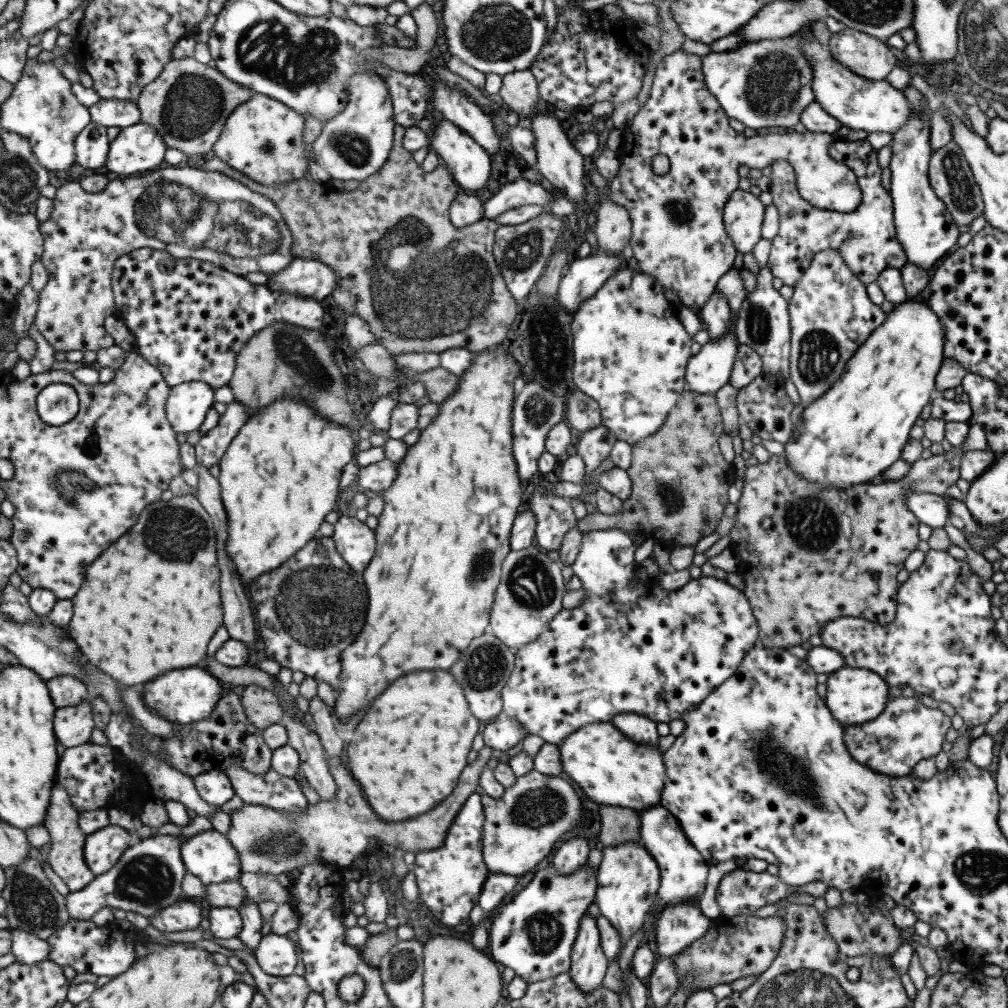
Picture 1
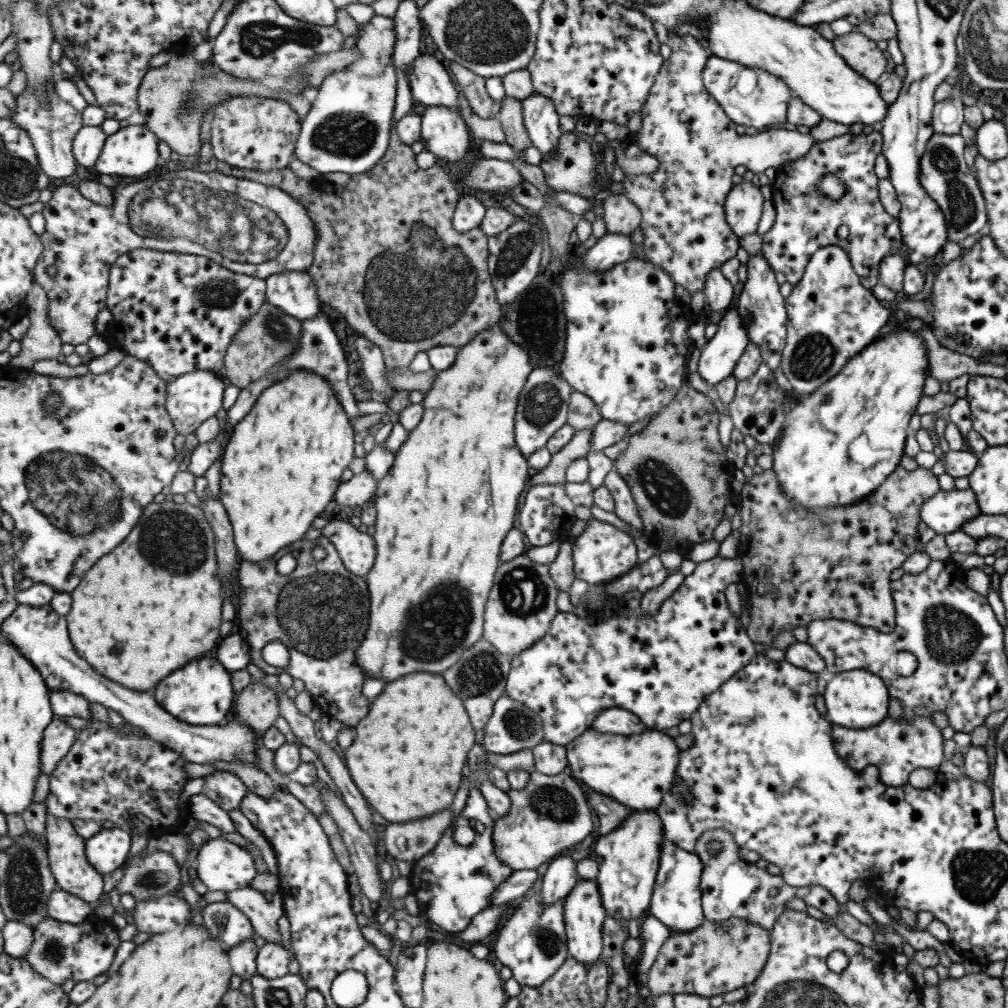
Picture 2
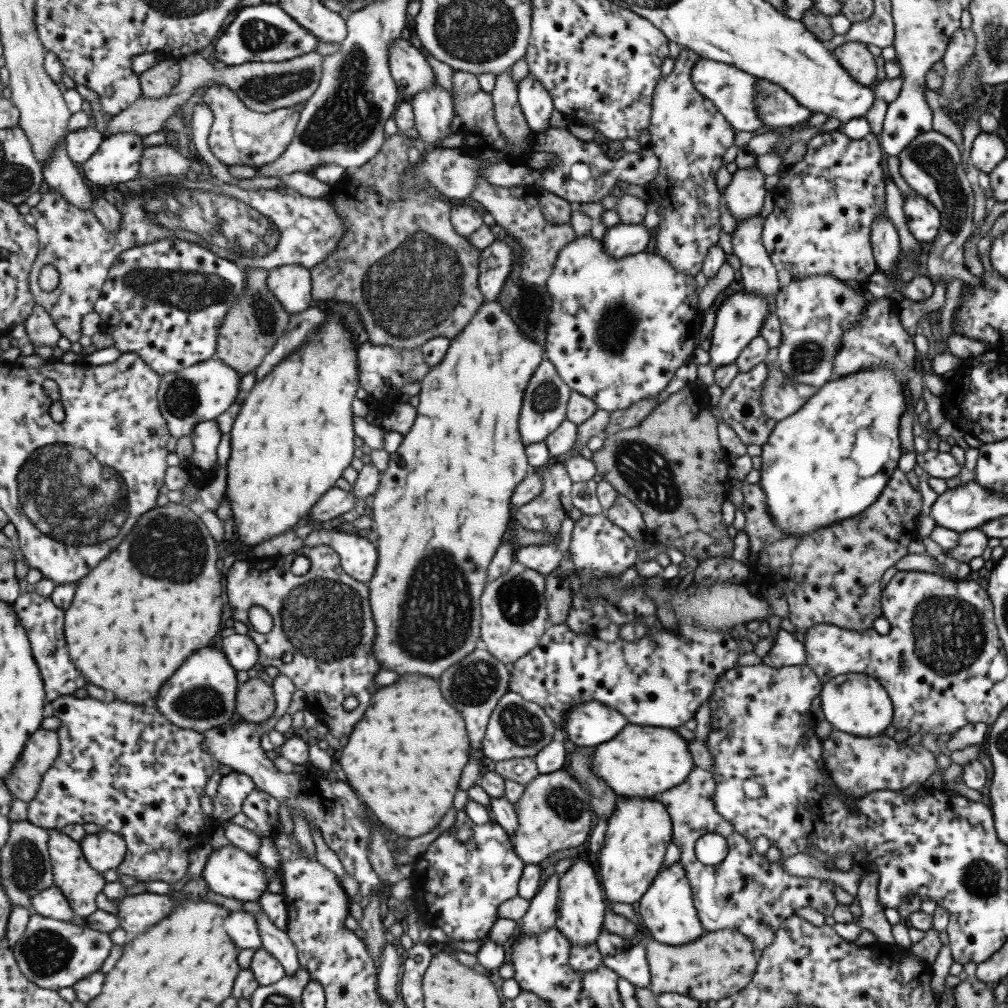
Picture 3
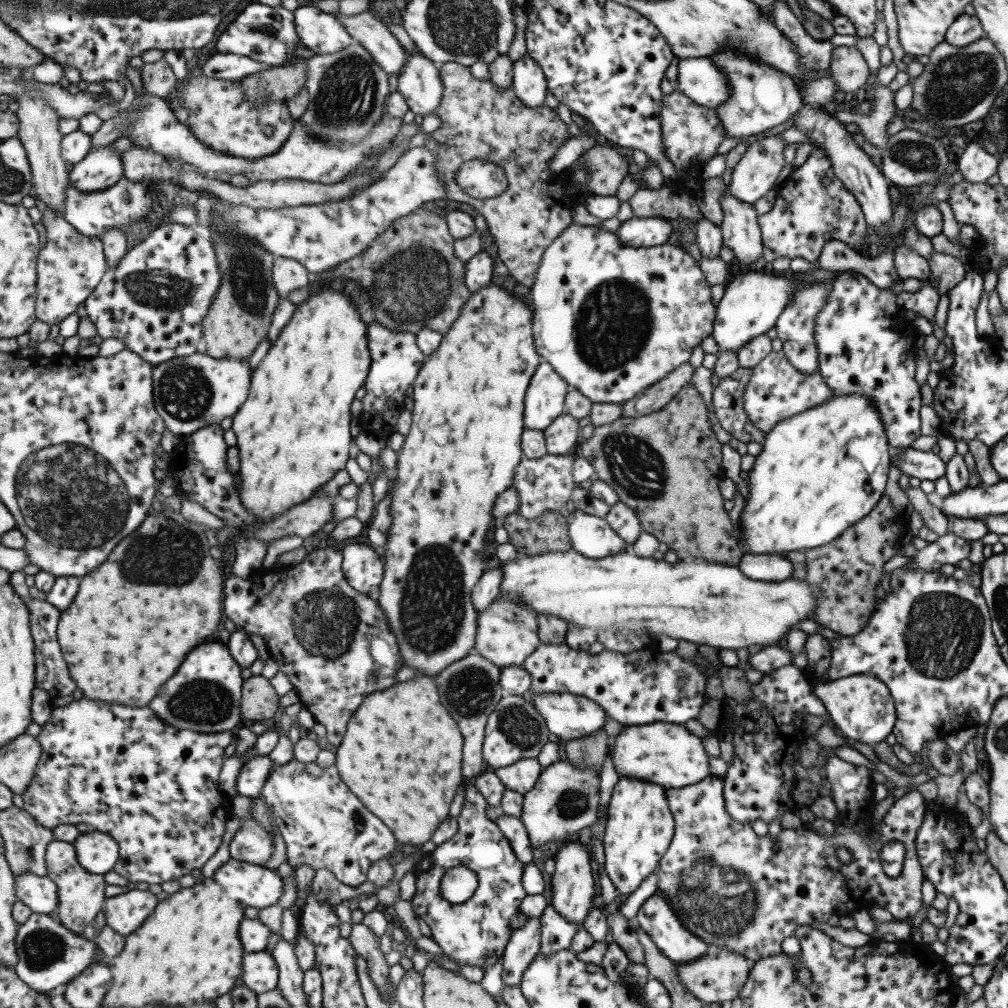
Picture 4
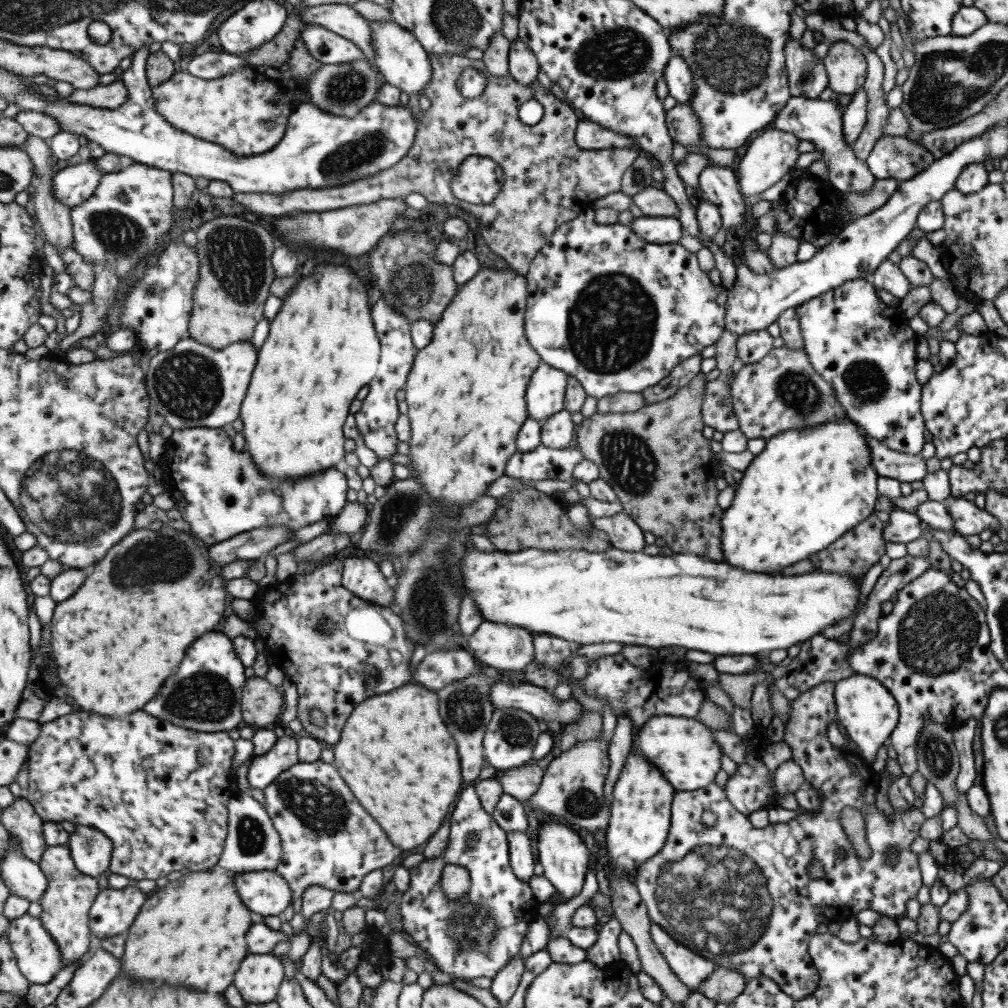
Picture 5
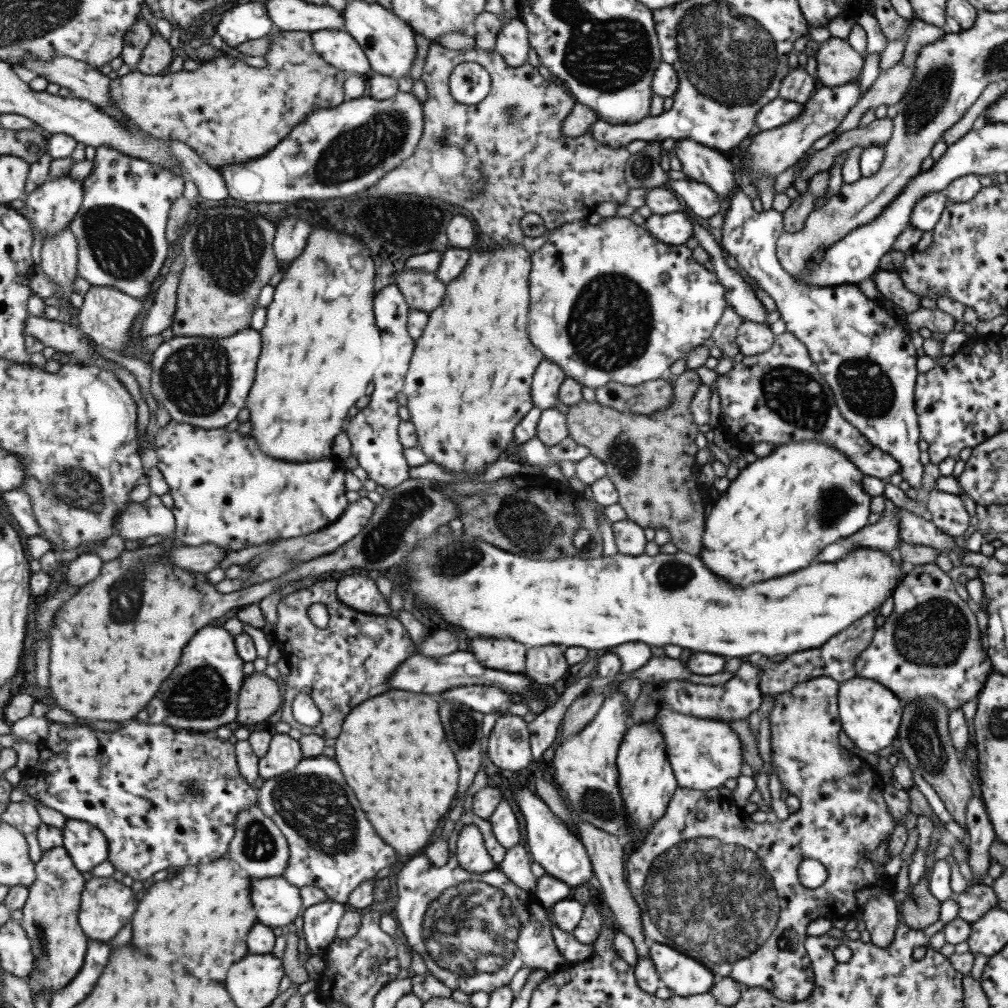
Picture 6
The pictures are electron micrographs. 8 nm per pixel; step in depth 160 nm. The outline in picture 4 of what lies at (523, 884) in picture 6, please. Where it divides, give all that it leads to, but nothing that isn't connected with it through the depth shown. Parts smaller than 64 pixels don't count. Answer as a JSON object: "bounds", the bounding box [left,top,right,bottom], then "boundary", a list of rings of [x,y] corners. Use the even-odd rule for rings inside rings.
{"bounds":[497,811,533,865],"boundary":[[[498,811],[497,824],[505,836],[512,843],[516,855],[524,862],[529,865],[533,862],[533,846],[529,836],[528,828],[521,819],[517,817],[511,817]]]}

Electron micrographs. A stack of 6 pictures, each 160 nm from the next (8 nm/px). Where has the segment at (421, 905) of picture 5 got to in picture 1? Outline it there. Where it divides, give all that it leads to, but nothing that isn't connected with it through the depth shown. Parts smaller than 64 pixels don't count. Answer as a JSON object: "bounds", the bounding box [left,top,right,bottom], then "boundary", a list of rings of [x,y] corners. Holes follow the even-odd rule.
{"bounds":[412,793,493,926],"boundary":[[[473,793],[467,799],[451,825],[443,846],[415,854],[412,869],[419,897],[432,914],[447,926],[461,926],[470,921],[472,910],[479,904],[484,892],[484,884],[493,873],[484,859],[486,814],[482,795]]]}

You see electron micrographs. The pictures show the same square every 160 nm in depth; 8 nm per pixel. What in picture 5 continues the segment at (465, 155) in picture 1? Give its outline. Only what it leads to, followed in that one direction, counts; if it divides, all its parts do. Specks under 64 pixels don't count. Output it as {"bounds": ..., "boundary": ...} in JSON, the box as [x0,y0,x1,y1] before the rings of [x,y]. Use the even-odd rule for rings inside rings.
{"bounds":[370,19,432,96],"boundary":[[[395,19],[385,21],[370,21],[373,34],[375,58],[373,66],[381,72],[383,81],[394,84],[403,92],[425,96],[424,90],[432,77],[432,62],[430,54],[419,42],[414,32],[403,28]]]}

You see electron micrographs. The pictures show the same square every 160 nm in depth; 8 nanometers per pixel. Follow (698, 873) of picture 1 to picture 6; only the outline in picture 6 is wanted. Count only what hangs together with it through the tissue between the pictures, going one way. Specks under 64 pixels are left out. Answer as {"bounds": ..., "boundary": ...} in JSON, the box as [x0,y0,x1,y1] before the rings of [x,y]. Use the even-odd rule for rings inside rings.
{"bounds":[648,942,715,997],"boundary":[[[649,942],[648,953],[659,980],[675,996],[688,997],[708,993],[715,981],[710,970],[670,946]]]}

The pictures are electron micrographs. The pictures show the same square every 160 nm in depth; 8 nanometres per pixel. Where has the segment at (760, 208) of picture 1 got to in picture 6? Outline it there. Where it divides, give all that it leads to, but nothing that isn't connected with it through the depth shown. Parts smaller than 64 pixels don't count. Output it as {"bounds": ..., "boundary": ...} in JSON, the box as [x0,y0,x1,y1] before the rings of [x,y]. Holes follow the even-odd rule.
{"bounds":[743,78,859,177],"boundary":[[[857,78],[841,86],[822,86],[802,104],[804,107],[795,118],[771,130],[759,131],[747,147],[748,158],[743,162],[746,171],[754,177],[776,176],[795,165],[817,138],[832,132],[843,120],[848,110],[858,101],[859,85]]]}

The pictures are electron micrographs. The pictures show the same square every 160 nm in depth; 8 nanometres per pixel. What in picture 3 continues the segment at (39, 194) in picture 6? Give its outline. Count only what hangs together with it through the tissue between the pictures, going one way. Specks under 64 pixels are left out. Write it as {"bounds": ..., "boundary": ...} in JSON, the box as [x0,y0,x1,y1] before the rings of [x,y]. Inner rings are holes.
{"bounds":[82,131,146,188],"boundary":[[[121,131],[105,137],[99,150],[82,163],[83,175],[95,188],[135,180],[140,176],[141,158],[146,148],[142,136],[134,132]]]}

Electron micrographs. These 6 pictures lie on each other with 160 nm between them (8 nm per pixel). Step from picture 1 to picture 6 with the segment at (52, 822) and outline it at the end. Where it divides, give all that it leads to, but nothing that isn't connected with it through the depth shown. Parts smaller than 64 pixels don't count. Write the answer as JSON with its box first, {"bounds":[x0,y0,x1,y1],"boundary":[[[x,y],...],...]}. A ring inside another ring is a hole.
{"bounds":[19,846,91,995],"boundary":[[[64,846],[44,851],[42,859],[36,863],[36,878],[19,920],[27,931],[35,957],[35,970],[25,978],[33,995],[40,990],[59,991],[69,986],[84,968],[91,940],[80,925],[79,917],[88,880],[76,867],[69,851]]]}

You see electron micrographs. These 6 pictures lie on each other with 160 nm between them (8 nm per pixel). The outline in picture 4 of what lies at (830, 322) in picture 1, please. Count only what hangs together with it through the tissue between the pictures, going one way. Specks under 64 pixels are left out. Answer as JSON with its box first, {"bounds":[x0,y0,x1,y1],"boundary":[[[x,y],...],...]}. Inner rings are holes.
{"bounds":[774,284,830,374],"boundary":[[[817,284],[801,285],[801,287],[796,288],[792,292],[792,299],[779,313],[774,326],[777,332],[777,339],[781,341],[782,345],[780,352],[794,369],[803,374],[815,373],[818,370],[817,343],[813,341],[814,318],[819,309],[822,309],[830,287],[830,284]]]}

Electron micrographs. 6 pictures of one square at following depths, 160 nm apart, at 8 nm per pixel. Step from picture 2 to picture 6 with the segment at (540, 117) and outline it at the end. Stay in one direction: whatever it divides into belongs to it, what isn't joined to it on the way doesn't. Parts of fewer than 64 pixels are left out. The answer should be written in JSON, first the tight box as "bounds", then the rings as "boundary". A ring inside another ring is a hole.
{"bounds":[496,14,532,66],"boundary":[[[519,14],[501,27],[496,50],[511,66],[523,66],[532,47],[529,35],[528,26]]]}

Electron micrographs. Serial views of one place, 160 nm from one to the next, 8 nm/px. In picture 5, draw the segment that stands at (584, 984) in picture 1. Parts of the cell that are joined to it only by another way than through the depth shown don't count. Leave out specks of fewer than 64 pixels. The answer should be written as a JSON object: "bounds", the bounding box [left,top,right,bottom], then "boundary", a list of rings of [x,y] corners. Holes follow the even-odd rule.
{"bounds":[538,822,589,901],"boundary":[[[557,822],[542,824],[538,834],[538,862],[544,866],[545,876],[557,887],[559,900],[567,901],[579,894],[587,864],[589,864],[589,852],[583,846],[581,838],[569,830],[569,825],[563,826]]]}

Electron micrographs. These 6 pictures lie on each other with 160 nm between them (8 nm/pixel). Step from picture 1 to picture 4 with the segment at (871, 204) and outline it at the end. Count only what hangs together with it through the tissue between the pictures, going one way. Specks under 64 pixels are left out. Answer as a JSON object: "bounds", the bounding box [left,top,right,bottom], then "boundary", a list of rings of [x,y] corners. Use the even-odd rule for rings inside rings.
{"bounds":[757,146,871,266],"boundary":[[[820,146],[812,147],[809,158],[786,172],[775,188],[776,204],[766,214],[757,216],[761,232],[762,256],[765,266],[775,258],[801,258],[817,265],[819,253],[827,242],[837,241],[865,257],[871,256],[865,241],[868,226],[859,203],[835,178],[831,163]]]}

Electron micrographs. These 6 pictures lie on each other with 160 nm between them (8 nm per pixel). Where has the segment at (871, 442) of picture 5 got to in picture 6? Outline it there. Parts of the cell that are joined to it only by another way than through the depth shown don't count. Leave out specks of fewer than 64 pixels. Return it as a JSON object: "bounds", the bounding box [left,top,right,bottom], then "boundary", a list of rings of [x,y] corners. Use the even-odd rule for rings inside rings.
{"bounds":[713,332,900,480],"boundary":[[[789,332],[776,336],[766,352],[744,356],[729,372],[717,375],[713,388],[719,396],[720,422],[725,424],[725,434],[731,444],[771,442],[775,446],[811,440],[842,452],[864,475],[889,480],[891,474],[900,472],[894,458],[869,444],[842,418],[832,391],[805,346]]]}

